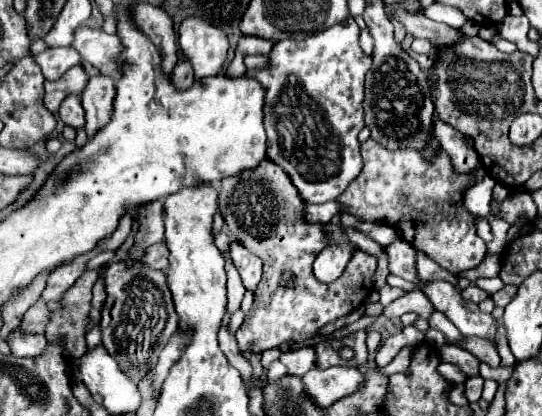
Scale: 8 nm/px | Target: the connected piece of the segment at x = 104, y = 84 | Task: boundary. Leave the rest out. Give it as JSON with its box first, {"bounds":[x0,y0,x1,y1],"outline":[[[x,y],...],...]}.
{"bounds":[82,73,116,137],"outline":[[[98,73],[88,79],[88,85],[82,93],[82,107],[86,111],[86,133],[92,137],[102,129],[112,115],[112,99],[116,95],[114,77]]]}

